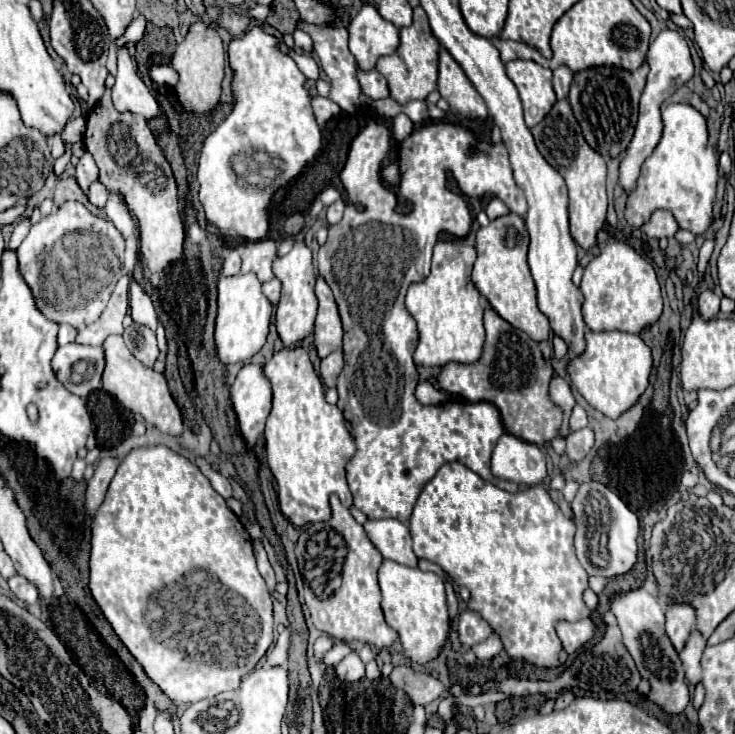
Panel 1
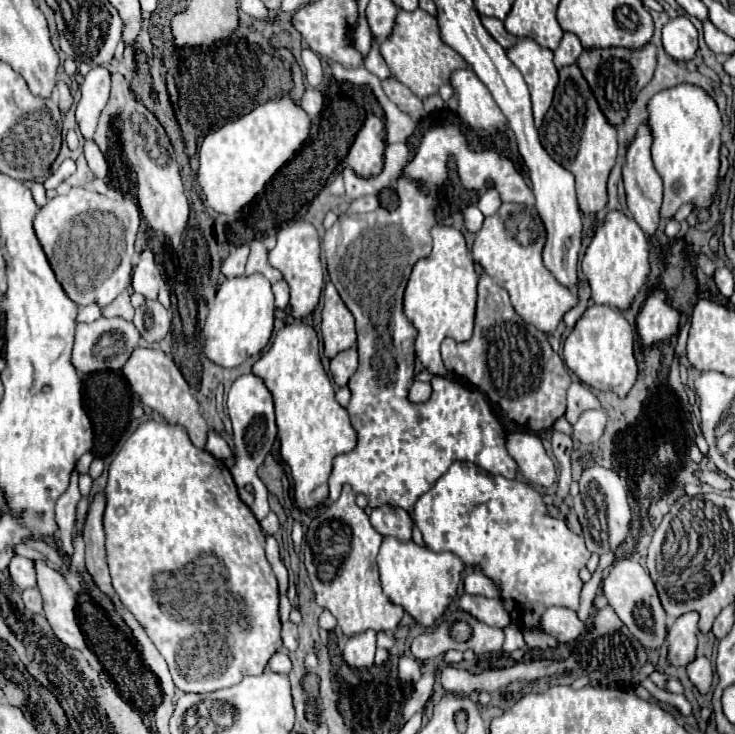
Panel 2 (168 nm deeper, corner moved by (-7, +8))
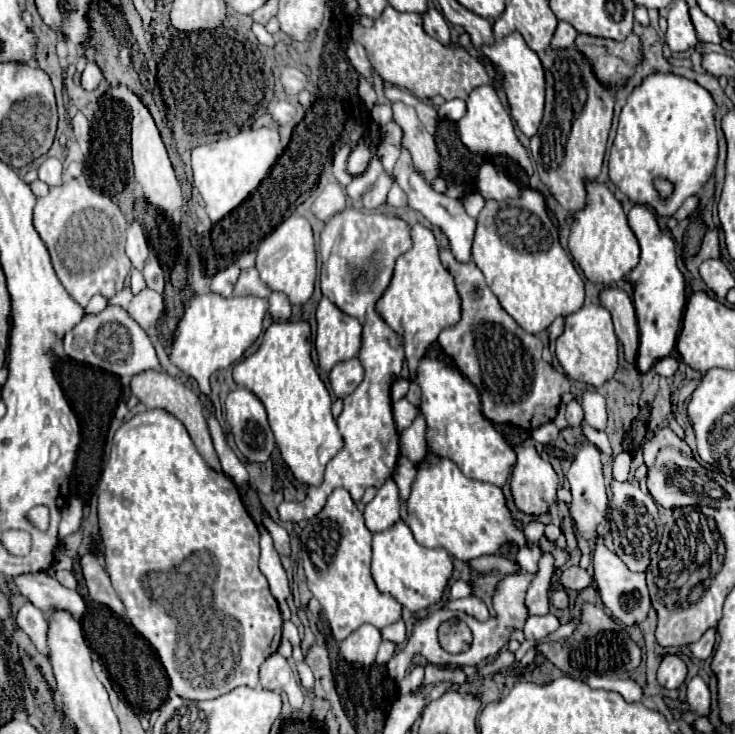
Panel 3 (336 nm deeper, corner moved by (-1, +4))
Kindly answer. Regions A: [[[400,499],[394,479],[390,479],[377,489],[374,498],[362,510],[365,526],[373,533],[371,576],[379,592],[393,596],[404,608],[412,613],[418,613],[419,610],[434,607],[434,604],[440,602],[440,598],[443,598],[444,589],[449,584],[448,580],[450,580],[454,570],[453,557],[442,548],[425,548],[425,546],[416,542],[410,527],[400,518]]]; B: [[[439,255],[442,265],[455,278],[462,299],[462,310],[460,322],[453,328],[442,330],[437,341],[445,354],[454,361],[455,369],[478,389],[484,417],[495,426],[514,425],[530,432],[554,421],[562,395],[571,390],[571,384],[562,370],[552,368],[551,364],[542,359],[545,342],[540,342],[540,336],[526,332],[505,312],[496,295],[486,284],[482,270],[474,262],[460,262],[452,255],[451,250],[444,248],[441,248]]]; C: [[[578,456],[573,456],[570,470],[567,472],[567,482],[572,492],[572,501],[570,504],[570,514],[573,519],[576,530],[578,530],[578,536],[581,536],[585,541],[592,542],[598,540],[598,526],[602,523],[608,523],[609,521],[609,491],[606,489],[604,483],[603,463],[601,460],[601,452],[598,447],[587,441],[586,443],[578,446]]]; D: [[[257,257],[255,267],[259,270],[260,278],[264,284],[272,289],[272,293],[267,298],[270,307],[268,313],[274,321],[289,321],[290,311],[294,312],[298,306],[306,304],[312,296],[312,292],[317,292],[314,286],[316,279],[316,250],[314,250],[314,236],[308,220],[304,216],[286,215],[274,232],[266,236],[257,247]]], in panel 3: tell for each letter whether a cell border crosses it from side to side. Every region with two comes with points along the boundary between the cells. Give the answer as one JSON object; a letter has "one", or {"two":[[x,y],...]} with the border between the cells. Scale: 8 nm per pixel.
{"A":{"two":[[400,521],[397,521],[384,531],[373,533]]},"B":"one","C":"one","D":{"two":[[272,291],[281,291],[294,309]]}}

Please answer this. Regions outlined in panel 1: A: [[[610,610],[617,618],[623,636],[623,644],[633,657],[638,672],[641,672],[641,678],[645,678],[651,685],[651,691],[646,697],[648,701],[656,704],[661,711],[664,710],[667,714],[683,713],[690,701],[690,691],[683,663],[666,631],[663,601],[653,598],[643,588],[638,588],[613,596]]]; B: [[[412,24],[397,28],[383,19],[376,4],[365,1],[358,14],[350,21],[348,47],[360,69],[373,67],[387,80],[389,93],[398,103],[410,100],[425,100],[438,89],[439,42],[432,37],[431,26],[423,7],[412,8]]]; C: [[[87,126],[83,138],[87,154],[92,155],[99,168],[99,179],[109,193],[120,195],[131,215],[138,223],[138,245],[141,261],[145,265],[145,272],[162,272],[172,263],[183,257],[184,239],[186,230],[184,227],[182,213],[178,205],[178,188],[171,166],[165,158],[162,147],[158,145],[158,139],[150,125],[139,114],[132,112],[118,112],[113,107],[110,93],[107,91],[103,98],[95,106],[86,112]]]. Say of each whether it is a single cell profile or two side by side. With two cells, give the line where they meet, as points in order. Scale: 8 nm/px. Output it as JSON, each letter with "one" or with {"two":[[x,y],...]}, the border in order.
{"A":"one","B":{"two":[[400,29],[398,46],[393,53],[383,55],[375,63],[376,66]]},"C":"one"}

